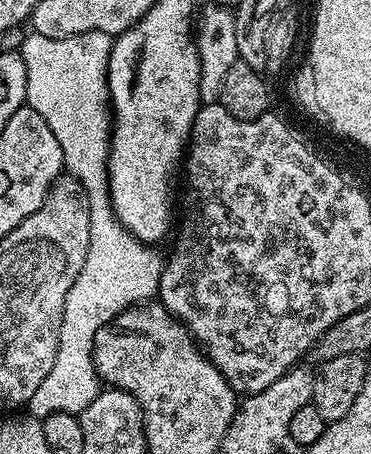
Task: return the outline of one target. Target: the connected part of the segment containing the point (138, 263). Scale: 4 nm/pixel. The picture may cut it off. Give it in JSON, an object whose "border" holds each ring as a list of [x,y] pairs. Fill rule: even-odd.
{"border":[[[31,32],[23,37],[21,55],[25,62],[26,107],[37,110],[37,114],[41,114],[41,118],[49,124],[49,130],[53,130],[53,138],[57,138],[61,146],[63,167],[82,184],[89,202],[89,254],[85,254],[85,266],[81,266],[77,282],[73,282],[73,286],[69,286],[69,294],[65,294],[65,310],[57,338],[57,358],[53,358],[53,366],[49,374],[45,374],[45,382],[37,386],[37,394],[33,394],[29,405],[30,415],[36,418],[58,412],[78,416],[85,406],[89,406],[89,402],[93,402],[93,398],[99,396],[101,381],[94,358],[97,332],[117,319],[126,308],[150,301],[159,291],[159,279],[163,273],[165,260],[162,255],[159,257],[160,249],[126,232],[111,209],[111,193],[107,190],[107,153],[113,117],[107,95],[107,63],[112,43],[112,37],[106,32],[86,32],[73,38],[45,38]]]}

